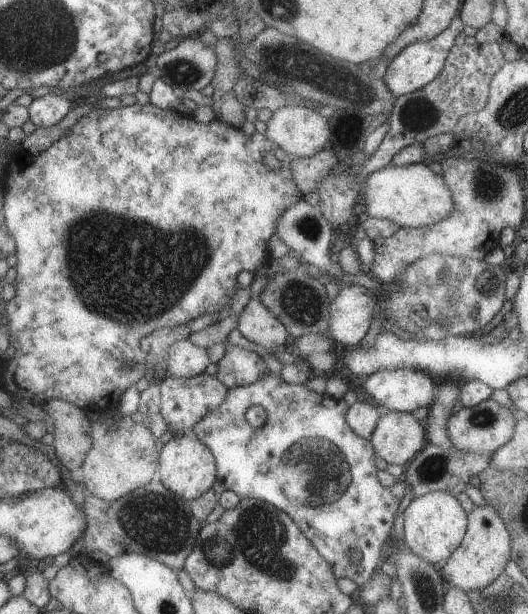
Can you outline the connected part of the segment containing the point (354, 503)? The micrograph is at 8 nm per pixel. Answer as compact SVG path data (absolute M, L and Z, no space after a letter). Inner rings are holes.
M265 371L263 375L260 375L253 383L246 386L235 386L229 388L226 391L226 398L220 403L220 407L211 410L207 415L204 415L191 429L193 437L197 438L214 457L216 465L216 478L213 482L211 489L217 495L221 492L231 490L234 494L237 494L240 498L255 498L258 500L266 501L271 505L274 505L277 509L284 511L293 520L293 523L301 530L301 533L313 544L313 547L319 552L319 555L331 566L333 575L338 579L342 578L351 579L355 583L357 589L363 586L370 578L370 575L377 571L377 566L383 559L383 549L387 540L391 538L390 532L392 532L393 518L396 515L397 506L400 500L397 500L389 488L383 487L377 480L377 467L373 462L375 459L375 452L371 442L367 438L358 436L348 425L345 419L347 405L343 398L336 400L326 394L318 394L310 389L307 389L303 385L286 384L277 375L272 374L269 371ZM251 405L261 405L266 413L265 422L259 427L251 426L246 420L243 414ZM351 551L359 551L361 557L358 561L351 561Z

